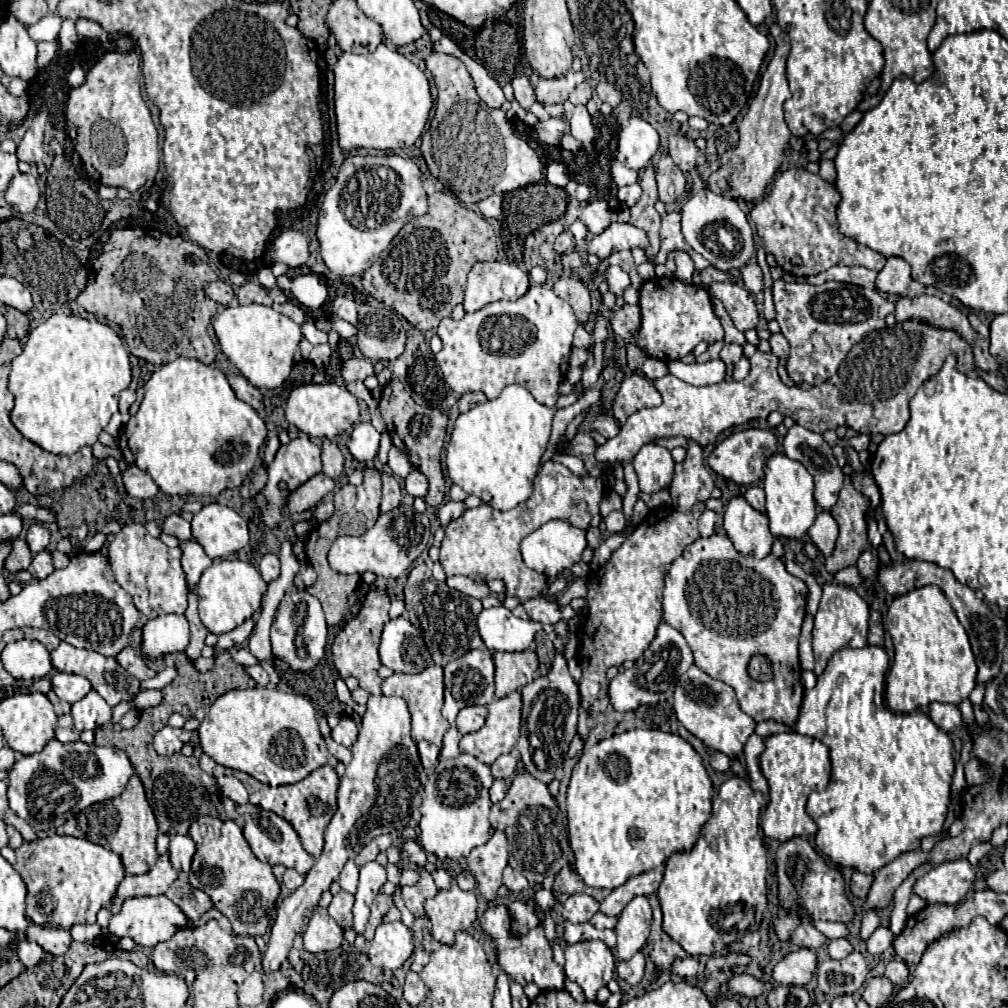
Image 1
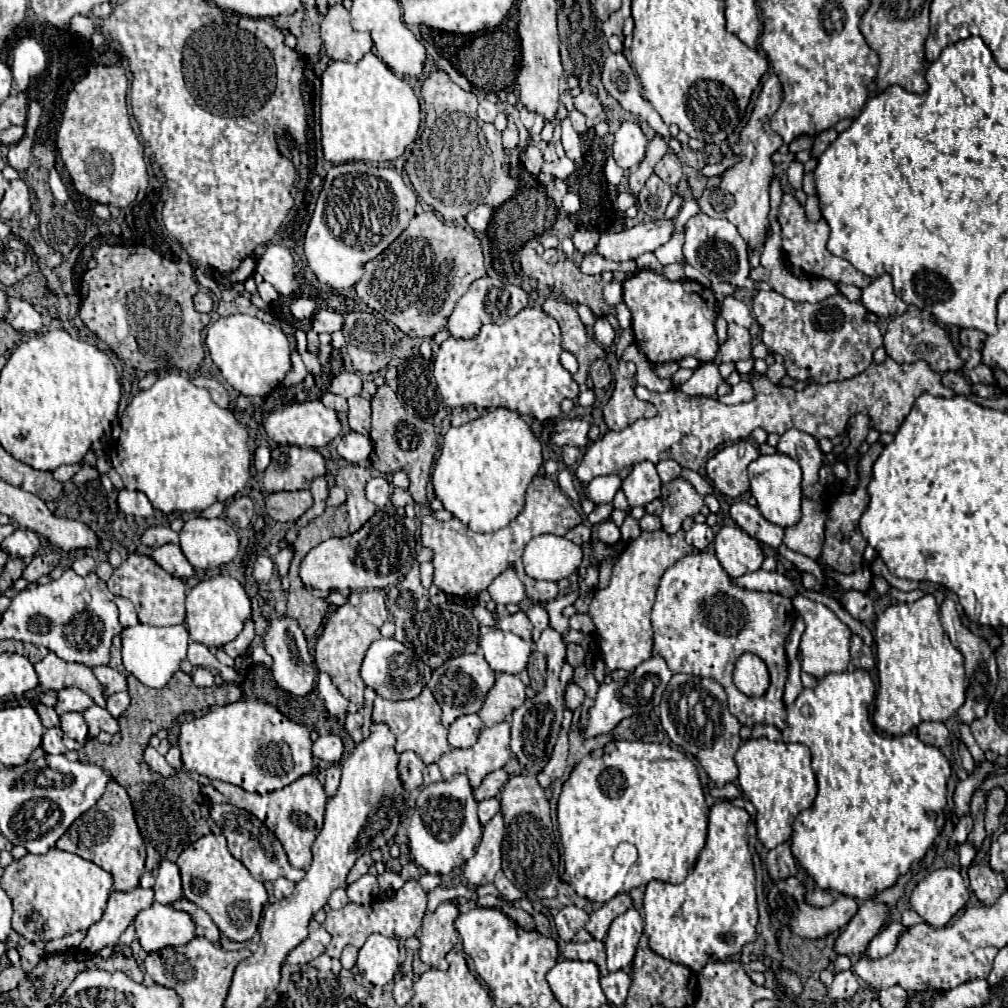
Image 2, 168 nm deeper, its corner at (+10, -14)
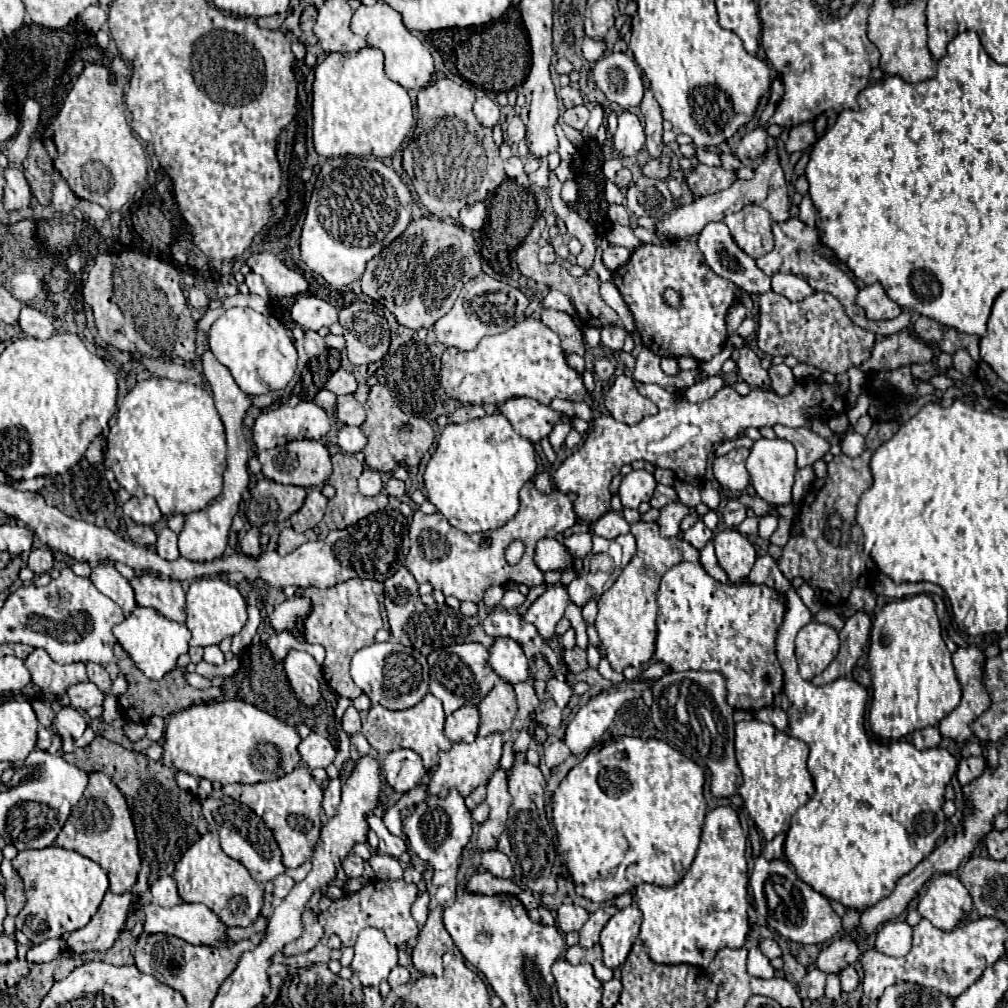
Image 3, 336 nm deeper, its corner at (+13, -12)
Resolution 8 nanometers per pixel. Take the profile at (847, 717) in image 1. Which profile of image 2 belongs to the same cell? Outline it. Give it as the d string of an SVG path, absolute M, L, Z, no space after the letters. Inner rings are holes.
M850 666L844 672L826 674L814 688L804 688L788 708L788 726L782 732L782 740L798 740L810 748L812 768L818 780L814 804L794 820L792 854L820 888L836 890L856 900L866 900L892 886L934 844L946 822L946 780L952 772L948 758L938 748L924 744L918 736L884 736L876 732L869 713L874 694L876 684L868 670ZM805 708L808 714L802 712Z

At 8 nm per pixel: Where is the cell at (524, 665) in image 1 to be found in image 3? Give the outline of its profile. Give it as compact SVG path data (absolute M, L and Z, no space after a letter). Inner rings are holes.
M499 682L479 704L481 724L479 736L489 736L493 732L507 732L517 714L517 702L513 686L507 682Z

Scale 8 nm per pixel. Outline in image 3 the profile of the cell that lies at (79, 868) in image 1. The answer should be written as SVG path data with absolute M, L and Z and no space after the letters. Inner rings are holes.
M59 846L23 850L13 858L13 868L23 878L27 896L27 904L17 914L17 930L21 930L33 944L61 938L83 928L97 912L109 888L107 872L97 862Z

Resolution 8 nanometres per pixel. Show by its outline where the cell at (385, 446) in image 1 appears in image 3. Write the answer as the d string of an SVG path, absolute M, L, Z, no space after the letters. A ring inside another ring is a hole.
M353 394L339 396L339 398L337 398L337 418L339 418L343 424L361 426L363 420L365 420L365 406L359 404Z

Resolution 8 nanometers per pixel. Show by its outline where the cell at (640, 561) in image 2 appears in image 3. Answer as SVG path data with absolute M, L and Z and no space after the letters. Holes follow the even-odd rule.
M637 522L637 524L631 526L631 532L637 538L637 554L623 568L623 572L619 574L615 584L599 598L599 614L597 614L597 632L599 632L601 644L603 644L603 648L613 648L613 654L609 652L609 656L613 658L613 668L617 672L623 672L623 668L627 668L627 666L641 668L641 666L645 666L645 664L649 664L653 660L655 636L657 636L657 626L655 626L657 602L655 602L655 598L657 598L661 574L665 574L671 566L675 566L675 564L679 564L683 560L699 562L699 552L695 548L691 548L691 544L687 544L685 540L681 540L681 538L661 538L657 522Z

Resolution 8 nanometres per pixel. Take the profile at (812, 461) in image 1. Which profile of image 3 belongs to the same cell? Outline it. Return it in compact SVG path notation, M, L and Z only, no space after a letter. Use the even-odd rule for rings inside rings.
M775 424L773 430L775 430L777 438L785 438L795 444L799 468L809 466L815 460L823 458L831 448L831 444L825 438L821 438L819 434L815 434L813 430L807 430L807 428L789 428L783 424Z

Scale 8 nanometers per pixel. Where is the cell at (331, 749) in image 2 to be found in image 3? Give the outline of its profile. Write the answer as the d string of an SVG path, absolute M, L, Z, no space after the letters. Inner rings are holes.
M311 732L305 740L301 740L297 750L299 750L303 764L311 770L327 768L329 764L333 764L335 756L337 756L337 750L333 748L333 744L325 736L319 736L317 732Z

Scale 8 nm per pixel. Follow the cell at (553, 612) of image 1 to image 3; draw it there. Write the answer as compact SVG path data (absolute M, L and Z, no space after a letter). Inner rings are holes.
M495 608L483 622L485 634L493 638L511 638L519 644L525 644L527 640L533 640L537 636L537 628L533 624L527 624L521 620L519 614L507 612L503 608Z

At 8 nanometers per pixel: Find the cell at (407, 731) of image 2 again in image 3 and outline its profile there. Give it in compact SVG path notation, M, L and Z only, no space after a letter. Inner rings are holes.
M427 694L417 706L407 708L407 710L399 710L399 712L391 712L383 706L371 706L371 710L367 712L367 720L363 724L363 736L369 740L369 744L377 750L379 756L385 756L393 750L399 748L411 748L415 750L421 758L425 768L429 770L431 766L437 764L439 760L439 752L447 752L451 748L451 740L447 740L447 736L443 734L443 724L445 724L445 714L443 714L443 706L439 704L439 700L431 694Z

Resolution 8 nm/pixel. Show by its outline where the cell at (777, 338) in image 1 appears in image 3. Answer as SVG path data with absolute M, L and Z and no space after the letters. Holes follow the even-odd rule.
M785 364L771 366L769 368L769 376L771 376L771 388L773 388L773 392L777 396L787 396L795 388L795 384L797 384L791 368L785 366Z

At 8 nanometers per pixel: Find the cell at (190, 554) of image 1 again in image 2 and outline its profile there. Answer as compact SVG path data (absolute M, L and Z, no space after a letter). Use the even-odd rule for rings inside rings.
M166 544L166 546L154 548L152 560L158 562L168 574L172 574L174 578L180 578L180 580L186 580L194 574L194 568L186 560L186 556L182 554L178 544Z

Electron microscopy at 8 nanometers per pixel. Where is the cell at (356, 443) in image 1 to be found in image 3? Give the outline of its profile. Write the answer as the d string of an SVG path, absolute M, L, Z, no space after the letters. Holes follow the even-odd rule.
M343 426L343 428L339 430L337 438L339 438L341 450L347 452L347 454L361 452L361 450L365 448L365 444L367 444L367 438L363 436L361 428L357 428L357 426Z

